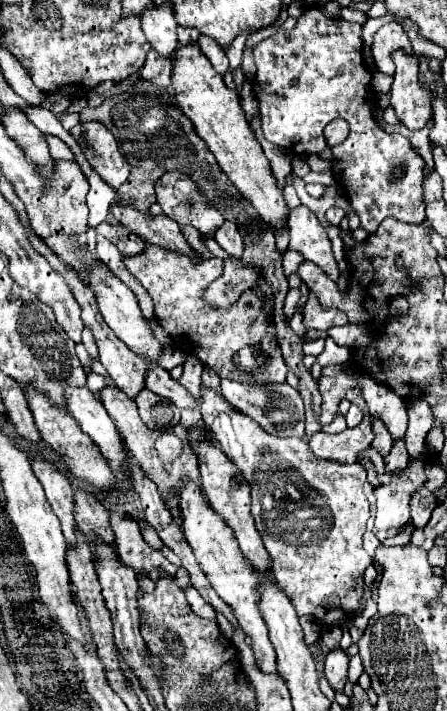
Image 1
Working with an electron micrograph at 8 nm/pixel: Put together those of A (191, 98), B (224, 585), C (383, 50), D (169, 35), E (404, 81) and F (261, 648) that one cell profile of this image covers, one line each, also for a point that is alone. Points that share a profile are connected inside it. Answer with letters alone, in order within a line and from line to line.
A
B F
C
D
E

